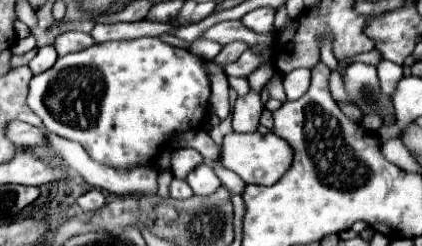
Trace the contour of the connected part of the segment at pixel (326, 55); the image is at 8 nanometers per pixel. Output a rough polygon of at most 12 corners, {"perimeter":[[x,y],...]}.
{"perimeter":[[322,40],[320,60],[343,76],[345,70],[332,51],[331,40]]}

